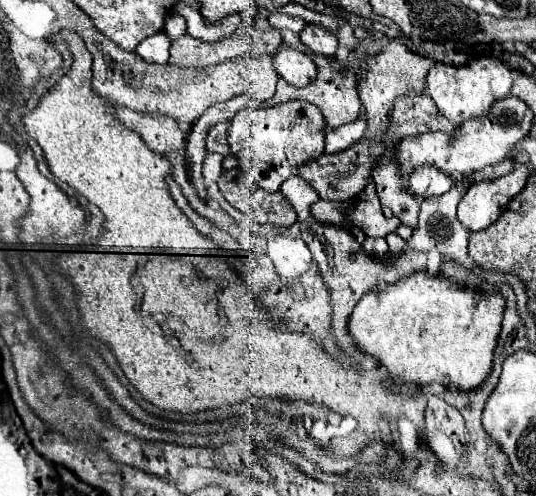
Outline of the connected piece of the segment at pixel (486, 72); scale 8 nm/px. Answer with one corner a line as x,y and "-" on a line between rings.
491,55
473,57
465,65
435,63
427,73
427,93
433,97
439,111
455,125
461,125
465,119
485,115
491,103
497,97
505,97
511,91
511,87
513,87
511,69
501,59

